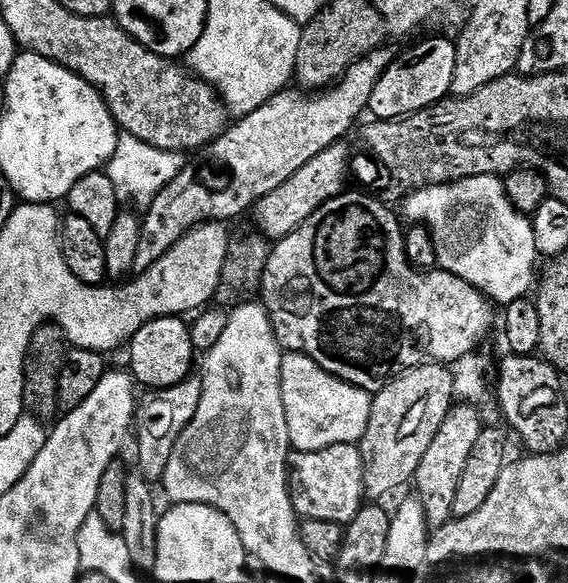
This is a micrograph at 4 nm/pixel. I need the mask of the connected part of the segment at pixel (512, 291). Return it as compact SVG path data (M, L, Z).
M479 175L478 177L468 177L462 181L454 181L452 185L431 185L428 189L418 189L410 192L408 196L409 198L405 201L406 218L404 217L404 220L406 222L408 222L407 220L418 221L421 225L429 225L429 233L433 236L433 253L437 256L437 262L435 262L436 268L444 269L445 272L455 275L467 283L471 283L481 293L484 293L485 296L489 298L490 302L496 303L501 307L510 305L512 301L518 301L518 299L526 296L526 294L534 288L535 273L533 277L533 268L536 267L537 261L539 262L539 254L535 247L535 231L533 230L533 223L526 214L520 213L518 209L513 208L511 199L507 199L505 182L500 176L488 177L487 175Z

